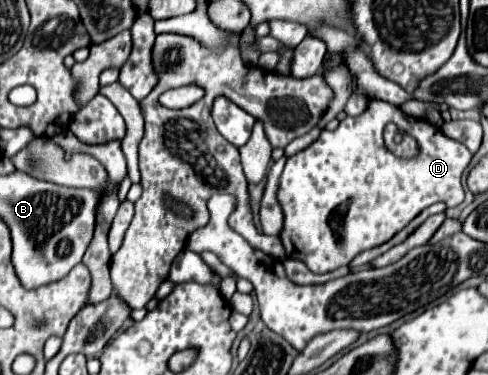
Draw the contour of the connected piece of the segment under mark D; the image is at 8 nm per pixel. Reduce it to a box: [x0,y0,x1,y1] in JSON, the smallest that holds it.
[278,99,472,273]

